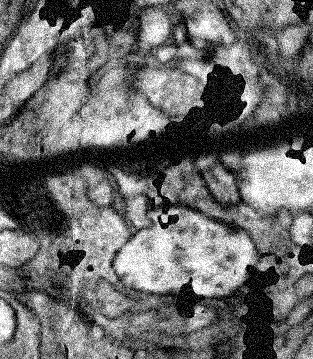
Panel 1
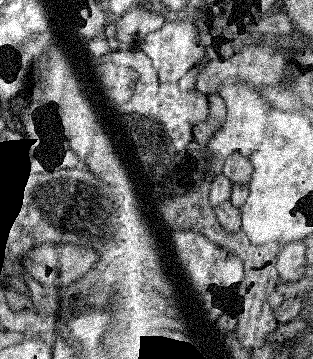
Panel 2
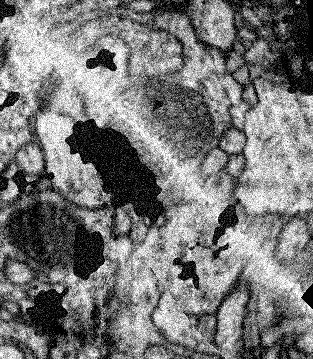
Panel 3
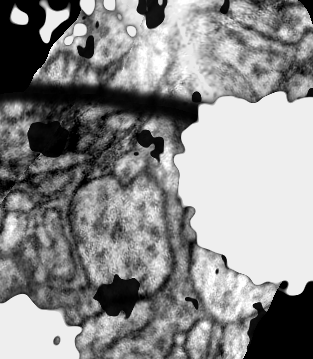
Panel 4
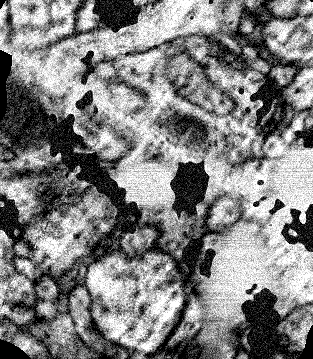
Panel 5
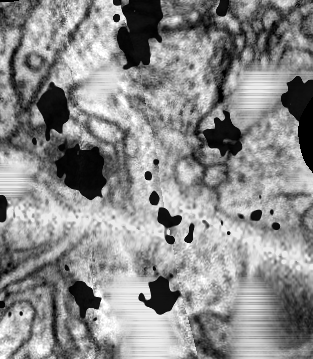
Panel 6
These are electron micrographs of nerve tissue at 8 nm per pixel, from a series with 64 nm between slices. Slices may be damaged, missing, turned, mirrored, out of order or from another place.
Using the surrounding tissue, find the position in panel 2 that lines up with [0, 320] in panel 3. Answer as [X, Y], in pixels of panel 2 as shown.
[18, 309]

